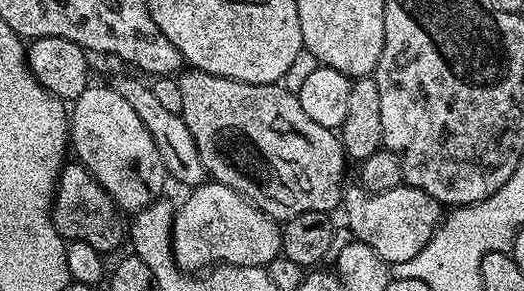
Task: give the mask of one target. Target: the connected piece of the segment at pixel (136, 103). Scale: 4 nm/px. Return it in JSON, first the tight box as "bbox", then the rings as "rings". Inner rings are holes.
{"bbox":[110,72,207,188],"rings":[[[120,72],[118,76],[110,80],[110,86],[116,90],[120,98],[128,102],[136,114],[140,117],[140,122],[148,126],[148,132],[152,134],[153,141],[156,142],[157,150],[160,152],[161,160],[164,162],[167,175],[186,188],[197,187],[207,179],[206,167],[200,162],[199,152],[196,150],[195,139],[192,138],[191,131],[177,112],[165,110],[164,106],[157,101],[156,94],[153,94],[149,85],[143,79],[134,79]]]}

